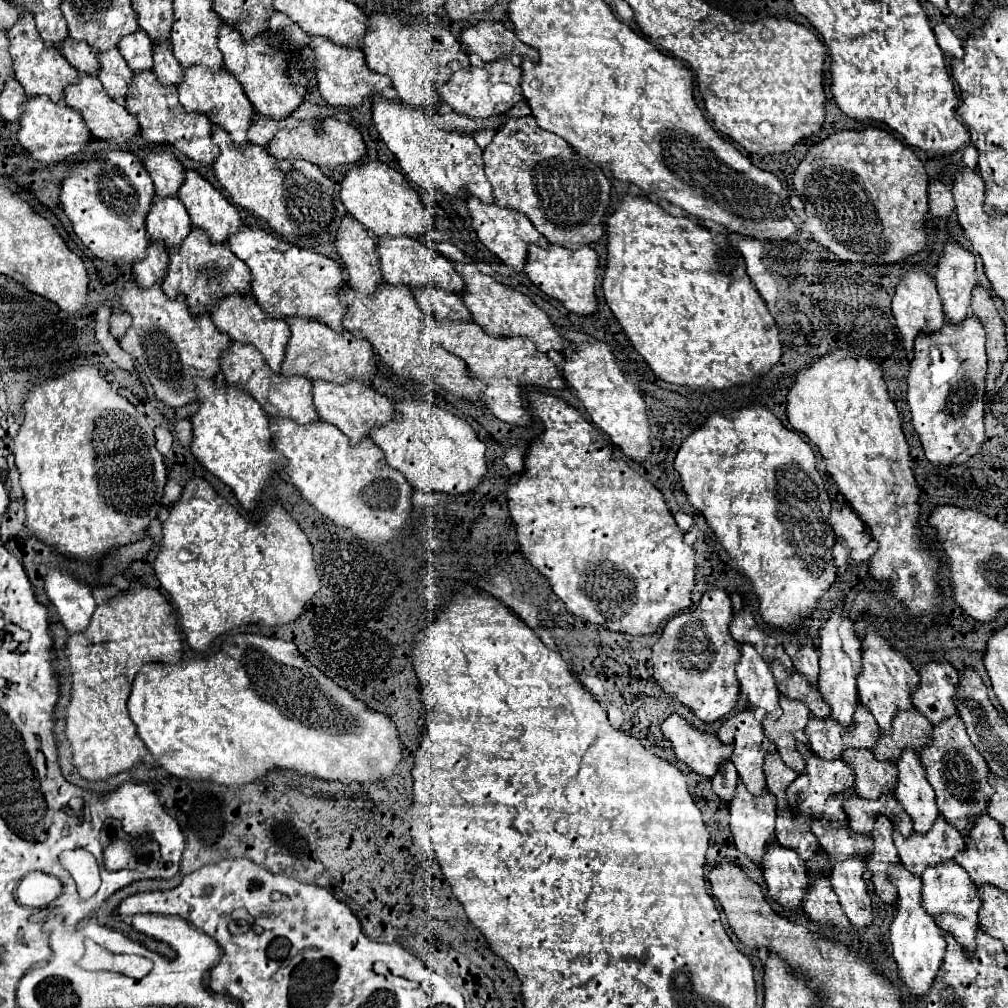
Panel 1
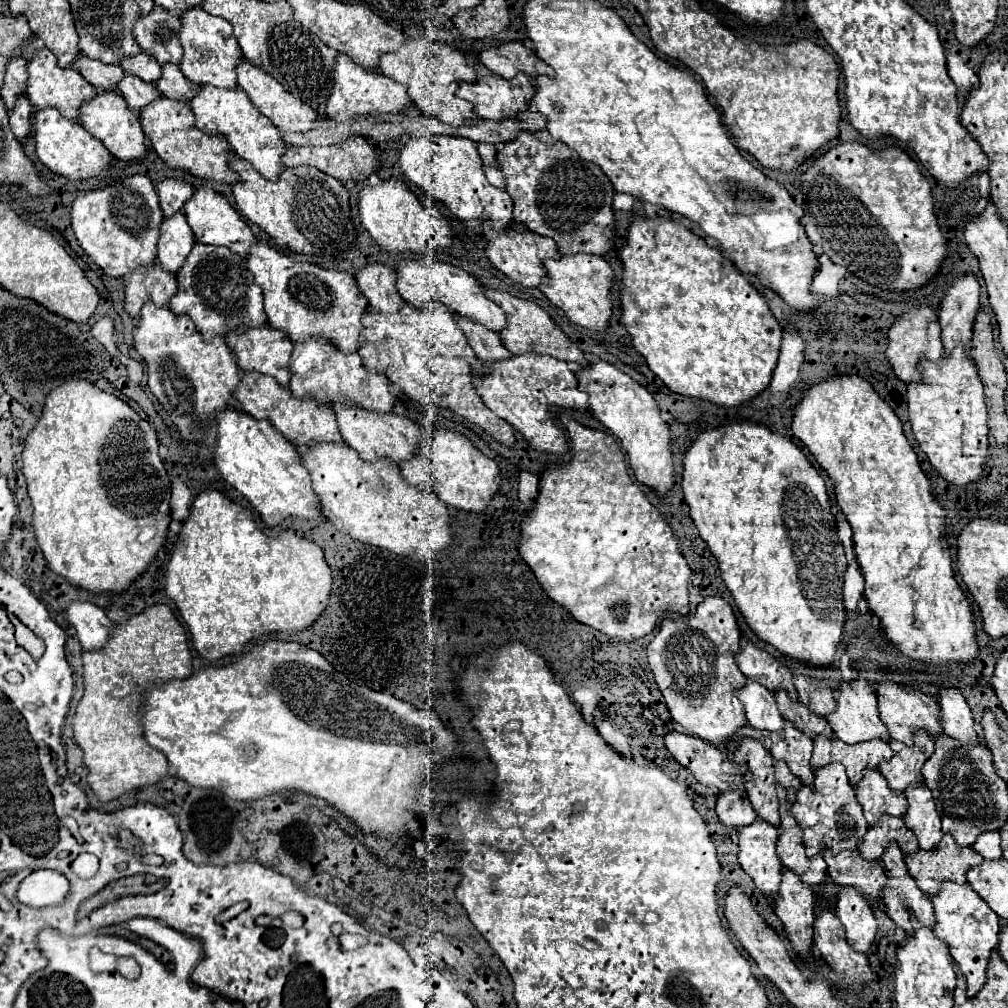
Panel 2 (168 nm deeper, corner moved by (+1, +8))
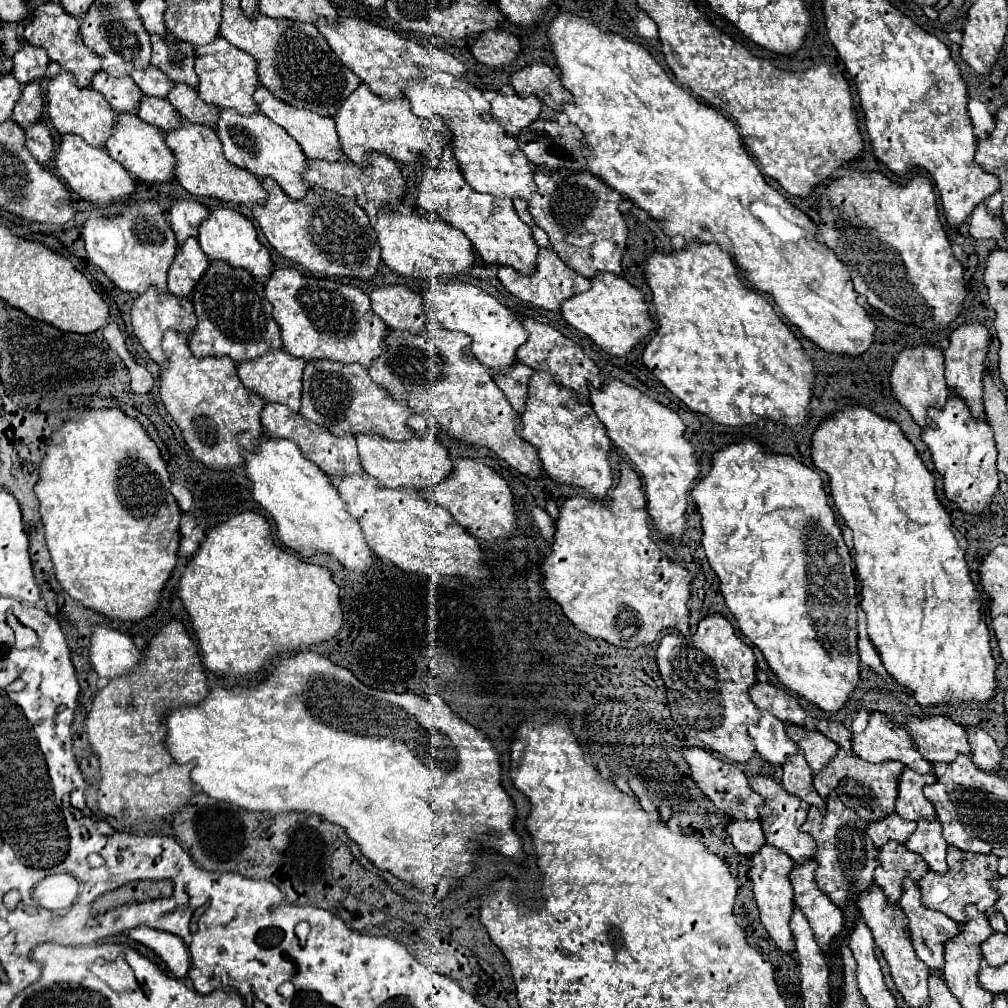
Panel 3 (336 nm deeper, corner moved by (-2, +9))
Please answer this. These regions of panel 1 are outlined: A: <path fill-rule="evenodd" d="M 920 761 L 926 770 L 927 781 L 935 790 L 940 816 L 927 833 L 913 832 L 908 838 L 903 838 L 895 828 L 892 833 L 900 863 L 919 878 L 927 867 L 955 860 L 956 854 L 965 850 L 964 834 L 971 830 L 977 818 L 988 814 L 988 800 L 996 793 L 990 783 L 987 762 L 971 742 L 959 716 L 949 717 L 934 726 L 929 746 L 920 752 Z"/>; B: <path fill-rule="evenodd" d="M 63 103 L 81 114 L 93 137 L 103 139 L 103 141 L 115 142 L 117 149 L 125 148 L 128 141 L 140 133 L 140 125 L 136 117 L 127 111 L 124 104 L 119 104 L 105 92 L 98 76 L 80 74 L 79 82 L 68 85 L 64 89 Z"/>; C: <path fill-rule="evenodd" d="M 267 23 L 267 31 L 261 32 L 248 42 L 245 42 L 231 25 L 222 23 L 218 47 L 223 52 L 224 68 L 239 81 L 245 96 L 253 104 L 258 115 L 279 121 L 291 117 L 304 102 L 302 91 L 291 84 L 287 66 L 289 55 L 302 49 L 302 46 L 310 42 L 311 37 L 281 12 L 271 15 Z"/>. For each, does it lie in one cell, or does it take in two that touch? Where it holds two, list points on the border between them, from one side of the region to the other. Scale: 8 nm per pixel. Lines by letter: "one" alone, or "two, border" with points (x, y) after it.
A: two, border (940, 816), (951, 825), (963, 834)
B: one
C: one

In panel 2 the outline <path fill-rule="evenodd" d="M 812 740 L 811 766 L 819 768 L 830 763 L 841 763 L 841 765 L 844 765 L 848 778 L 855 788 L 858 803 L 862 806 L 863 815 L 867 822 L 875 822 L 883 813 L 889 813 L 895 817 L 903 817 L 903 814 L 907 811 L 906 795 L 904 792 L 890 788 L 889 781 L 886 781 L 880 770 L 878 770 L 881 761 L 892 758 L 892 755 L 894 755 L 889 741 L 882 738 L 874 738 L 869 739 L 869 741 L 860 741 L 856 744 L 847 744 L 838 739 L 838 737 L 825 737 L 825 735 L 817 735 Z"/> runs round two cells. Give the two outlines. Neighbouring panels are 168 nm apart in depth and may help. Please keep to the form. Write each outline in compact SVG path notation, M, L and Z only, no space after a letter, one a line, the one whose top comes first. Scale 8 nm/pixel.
M817 735L812 740L811 766L819 768L830 763L841 763L852 785L862 777L864 768L873 766L878 769L881 761L894 755L889 741L882 738L860 741L856 744L847 744L838 737L825 737L825 735Z
M867 766L862 771L862 777L855 784L856 797L862 806L867 822L873 823L883 813L895 817L903 817L907 811L907 798L904 792L895 791L889 787L880 770Z

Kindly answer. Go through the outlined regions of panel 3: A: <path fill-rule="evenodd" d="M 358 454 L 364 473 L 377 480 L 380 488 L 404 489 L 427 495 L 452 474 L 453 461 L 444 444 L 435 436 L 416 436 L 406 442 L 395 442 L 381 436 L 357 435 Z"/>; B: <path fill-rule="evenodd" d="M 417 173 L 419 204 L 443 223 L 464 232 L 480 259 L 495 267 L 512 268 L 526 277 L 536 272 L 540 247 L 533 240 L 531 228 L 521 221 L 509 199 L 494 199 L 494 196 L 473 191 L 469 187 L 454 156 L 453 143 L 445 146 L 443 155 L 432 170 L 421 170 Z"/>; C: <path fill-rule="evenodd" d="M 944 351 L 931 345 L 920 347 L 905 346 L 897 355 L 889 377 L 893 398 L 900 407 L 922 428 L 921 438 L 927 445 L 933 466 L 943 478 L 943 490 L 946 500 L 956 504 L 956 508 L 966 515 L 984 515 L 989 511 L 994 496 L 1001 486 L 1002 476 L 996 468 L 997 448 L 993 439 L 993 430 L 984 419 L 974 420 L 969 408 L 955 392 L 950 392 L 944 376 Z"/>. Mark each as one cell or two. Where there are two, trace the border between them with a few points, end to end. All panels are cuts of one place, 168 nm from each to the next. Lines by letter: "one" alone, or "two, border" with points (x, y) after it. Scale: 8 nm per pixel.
A: one
B: one
C: two, border (950, 392), (942, 408), (931, 408), (927, 412), (935, 427), (922, 428)

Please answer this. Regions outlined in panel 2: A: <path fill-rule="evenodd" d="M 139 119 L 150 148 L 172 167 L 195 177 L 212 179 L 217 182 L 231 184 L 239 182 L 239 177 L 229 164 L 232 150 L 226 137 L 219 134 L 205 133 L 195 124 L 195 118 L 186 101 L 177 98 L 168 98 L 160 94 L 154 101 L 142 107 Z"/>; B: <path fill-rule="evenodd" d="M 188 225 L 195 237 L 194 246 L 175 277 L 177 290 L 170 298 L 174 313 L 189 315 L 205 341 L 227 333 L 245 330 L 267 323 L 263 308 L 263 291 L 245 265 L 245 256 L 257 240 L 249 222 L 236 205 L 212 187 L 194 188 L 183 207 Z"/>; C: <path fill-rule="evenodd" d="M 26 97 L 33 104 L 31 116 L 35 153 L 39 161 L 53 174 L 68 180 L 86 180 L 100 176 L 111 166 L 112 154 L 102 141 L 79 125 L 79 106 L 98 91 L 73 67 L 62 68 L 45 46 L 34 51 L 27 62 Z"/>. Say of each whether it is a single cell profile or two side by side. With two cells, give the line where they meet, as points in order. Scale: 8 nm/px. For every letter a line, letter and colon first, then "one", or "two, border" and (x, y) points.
A: one
B: two, border (195, 242), (227, 246), (243, 257)
C: two, border (34, 110), (37, 108), (55, 107), (63, 116), (78, 122)

